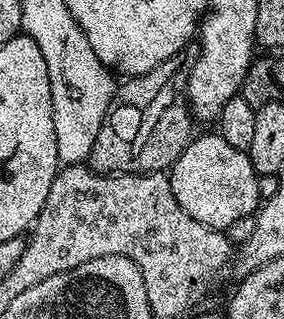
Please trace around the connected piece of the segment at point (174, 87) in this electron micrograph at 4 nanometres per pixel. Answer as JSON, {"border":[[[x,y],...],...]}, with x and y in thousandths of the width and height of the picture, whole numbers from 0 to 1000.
{"border":[[[651,144],[595,191],[567,191],[553,216],[415,263],[342,442],[320,458],[320,533],[356,549],[521,549],[528,536],[585,539],[616,514],[680,433],[658,257],[697,176],[697,144]]]}

